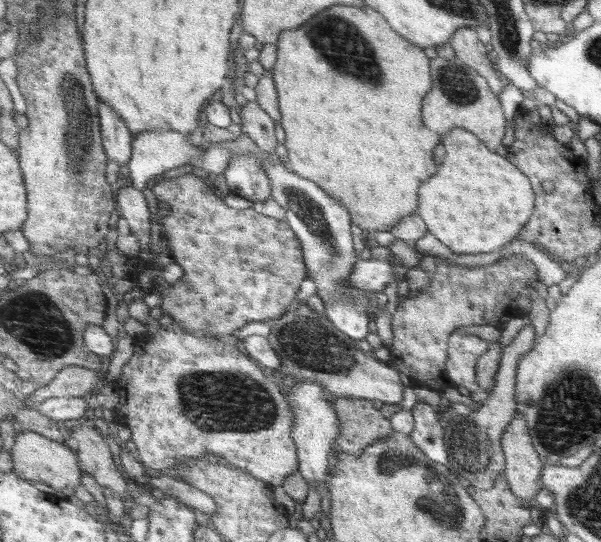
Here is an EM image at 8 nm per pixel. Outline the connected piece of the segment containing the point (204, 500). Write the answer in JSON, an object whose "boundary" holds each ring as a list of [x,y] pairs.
{"boundary":[[[161,475],[160,477],[152,478],[148,481],[148,486],[151,489],[158,489],[167,496],[176,496],[180,502],[188,505],[199,511],[202,516],[214,514],[217,506],[216,501],[206,492],[200,492],[188,483],[180,479],[174,479]]]}

